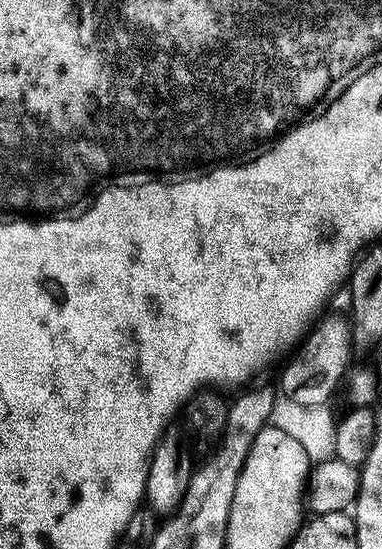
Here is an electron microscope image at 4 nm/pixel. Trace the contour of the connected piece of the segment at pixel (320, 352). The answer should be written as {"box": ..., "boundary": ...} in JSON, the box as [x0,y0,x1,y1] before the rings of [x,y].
{"box":[281,315,351,406],"boundary":[[[332,315],[325,319],[323,318],[307,334],[304,342],[297,348],[296,354],[289,360],[291,363],[287,365],[282,373],[281,394],[291,398],[292,401],[296,401],[297,404],[322,406],[329,404],[331,402],[330,398],[337,393],[338,386],[342,383],[342,378],[344,378],[344,383],[348,372],[351,370],[349,318],[342,316],[341,319],[338,315]]]}

